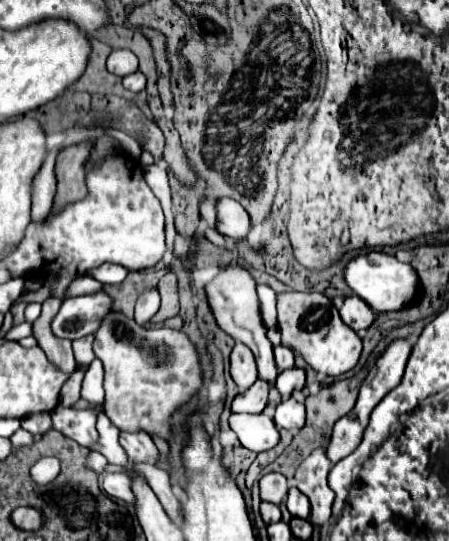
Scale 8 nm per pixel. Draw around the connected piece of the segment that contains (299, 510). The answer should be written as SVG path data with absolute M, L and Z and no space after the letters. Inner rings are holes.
M291 487L289 489L289 499L287 499L287 509L293 517L307 519L309 517L309 499L297 487Z

